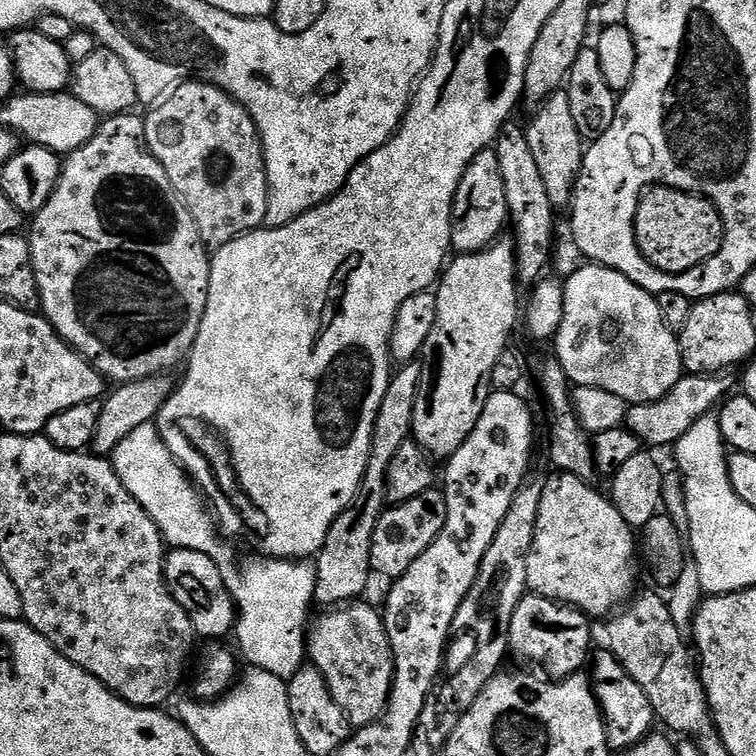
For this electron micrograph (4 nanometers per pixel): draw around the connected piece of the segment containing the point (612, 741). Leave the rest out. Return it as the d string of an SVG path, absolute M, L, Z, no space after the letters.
M607 650L597 651L590 660L590 679L594 685L596 702L604 714L604 729L608 735L608 746L613 753L623 754L628 748L640 744L653 731L654 717L650 698L642 691L642 686L626 674L622 662L612 652Z

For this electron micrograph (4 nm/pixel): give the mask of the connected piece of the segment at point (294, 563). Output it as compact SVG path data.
M255 559L242 561L236 580L228 580L228 593L236 601L238 609L234 637L240 643L239 655L244 655L251 667L266 670L266 674L286 682L306 664L306 629L310 624L308 611L314 608L316 598L316 566L315 563L298 560Z

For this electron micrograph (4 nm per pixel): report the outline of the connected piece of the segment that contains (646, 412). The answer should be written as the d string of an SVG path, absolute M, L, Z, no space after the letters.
M685 374L680 377L668 396L649 404L631 405L624 419L625 425L640 439L641 445L652 450L671 449L680 441L682 434L686 434L686 430L690 430L690 426L698 422L698 418L715 413L719 409L730 392L724 378L720 374Z

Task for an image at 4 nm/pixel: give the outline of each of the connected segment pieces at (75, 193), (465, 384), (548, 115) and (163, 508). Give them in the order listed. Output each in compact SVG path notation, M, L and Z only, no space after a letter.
M136 114L107 117L97 127L94 138L86 142L78 150L67 153L60 169L60 177L56 183L54 194L42 206L40 212L35 213L32 232L28 236L28 245L34 266L34 278L38 282L40 291L39 311L44 319L49 320L56 333L62 337L75 352L83 356L91 364L95 372L100 373L105 381L116 380L117 385L129 384L135 380L148 380L151 376L171 373L176 363L183 361L191 353L194 342L198 338L198 330L202 326L202 318L206 314L208 305L208 291L210 290L210 270L212 262L209 249L204 247L202 238L198 234L198 226L180 201L180 195L174 190L170 178L166 178L166 170L154 158L146 142L144 120Z
M501 238L496 241L495 244L491 244L489 248L483 248L480 252L475 252L474 254L466 254L465 256L457 255L455 259L451 261L445 267L439 281L438 281L438 287L435 289L436 293L436 317L434 318L434 330L430 330L430 338L426 338L426 342L424 343L424 351L422 353L422 382L420 383L420 389L418 390L418 398L414 402L414 422L412 423L412 435L411 439L417 440L419 444L421 444L425 450L425 452L428 453L429 457L437 458L436 456L441 456L441 458L447 458L449 456L452 456L460 447L462 446L462 442L466 442L466 438L469 436L469 434L472 433L474 430L474 426L478 426L478 418L482 418L482 410L486 406L486 402L488 401L489 396L492 395L494 389L492 386L492 375L494 374L494 362L498 362L498 358L502 358L502 354L504 352L509 351L510 344L508 344L508 339L512 336L512 331L515 330L516 324L518 328L518 321L521 319L522 316L522 296L520 300L520 296L518 293L516 293L516 288L518 289L518 277L516 275L516 250L513 244L513 241L508 238Z
M567 91L553 94L546 103L535 109L532 121L527 121L526 131L530 142L530 151L542 173L542 182L546 185L546 195L550 197L552 207L567 209L572 203L572 193L576 190L576 180L580 176L580 167L584 164L586 141L578 134L574 123L574 114L570 110L570 98Z
M155 423L138 426L138 430L122 438L122 442L118 442L118 446L112 451L110 459L118 478L122 478L122 486L126 486L126 490L130 490L142 510L146 510L146 514L154 518L169 549L198 550L211 558L221 572L231 574L235 570L236 560L228 549L229 541L218 531L217 521L209 505L202 499L180 461L172 457L172 451L161 438L160 429Z

